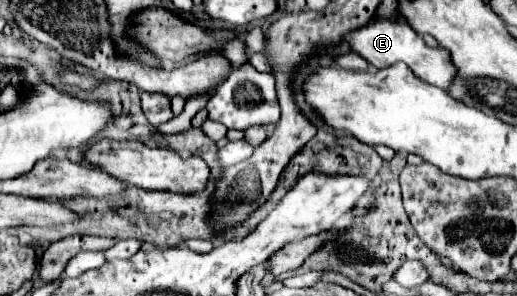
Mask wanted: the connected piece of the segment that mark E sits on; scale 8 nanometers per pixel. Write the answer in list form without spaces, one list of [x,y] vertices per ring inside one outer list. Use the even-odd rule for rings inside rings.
[[[372,20],[370,24],[366,24],[364,28],[356,30],[356,32],[350,32],[346,36],[346,40],[350,42],[352,50],[356,54],[360,54],[362,58],[366,58],[372,66],[376,68],[388,68],[396,62],[404,62],[408,64],[414,74],[418,74],[424,82],[432,84],[432,86],[438,86],[442,90],[450,90],[452,86],[452,80],[456,76],[456,66],[452,64],[450,60],[450,52],[442,46],[436,46],[436,48],[430,48],[424,44],[422,36],[410,28],[408,22],[390,22],[390,20]]]

